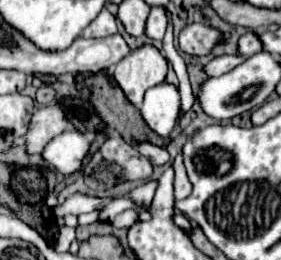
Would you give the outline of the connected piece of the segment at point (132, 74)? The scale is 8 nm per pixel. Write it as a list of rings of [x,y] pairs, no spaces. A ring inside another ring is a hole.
[[[142,46],[132,50],[126,58],[122,58],[114,70],[112,78],[124,90],[126,98],[140,108],[144,100],[144,92],[156,84],[162,84],[166,78],[168,62],[154,46]]]

